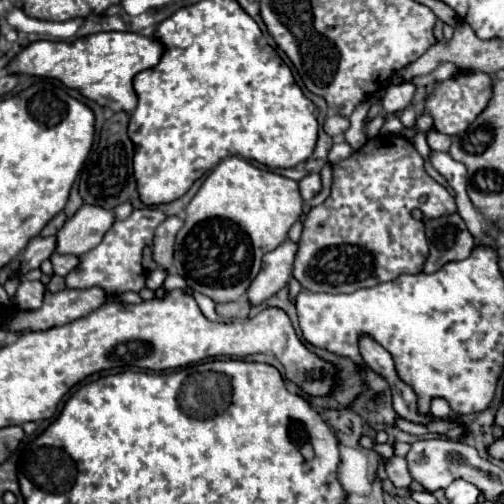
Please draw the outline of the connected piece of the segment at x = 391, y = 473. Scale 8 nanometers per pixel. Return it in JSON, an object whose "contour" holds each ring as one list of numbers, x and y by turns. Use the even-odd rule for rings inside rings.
{"contour":[[399,456,389,458,389,460,385,462,385,472,387,472,389,480,391,480,397,488,409,488,409,484,413,482,405,458,399,458]]}

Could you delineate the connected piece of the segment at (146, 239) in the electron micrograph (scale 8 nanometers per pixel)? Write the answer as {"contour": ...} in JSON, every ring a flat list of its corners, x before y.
{"contour":[[141,208,133,210,129,218,117,220,113,228,105,234,103,242,93,250,79,256,79,268,71,270,65,276,67,288,103,288,109,294,121,294,127,290,139,292,145,288,145,272,141,266,141,252,145,246,153,244,155,228,165,220,165,214,159,208]]}

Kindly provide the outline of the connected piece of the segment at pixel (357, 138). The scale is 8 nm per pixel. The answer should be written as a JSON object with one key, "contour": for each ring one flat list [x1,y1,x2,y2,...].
{"contour":[[363,100,363,102,355,108,355,112,349,116,351,126,349,126,349,130,345,132,345,142,347,142,353,150,359,150,359,148,367,142,367,136,365,136,365,132,363,132,363,120,365,120,369,108,371,108,369,100]]}

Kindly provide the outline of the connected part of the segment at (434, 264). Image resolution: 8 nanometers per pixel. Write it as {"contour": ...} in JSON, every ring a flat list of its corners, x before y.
{"contour":[[455,212,449,216,425,220,425,234,433,238,429,258,423,272,437,272,443,264,463,260,475,248,475,238,467,230,463,218]]}

